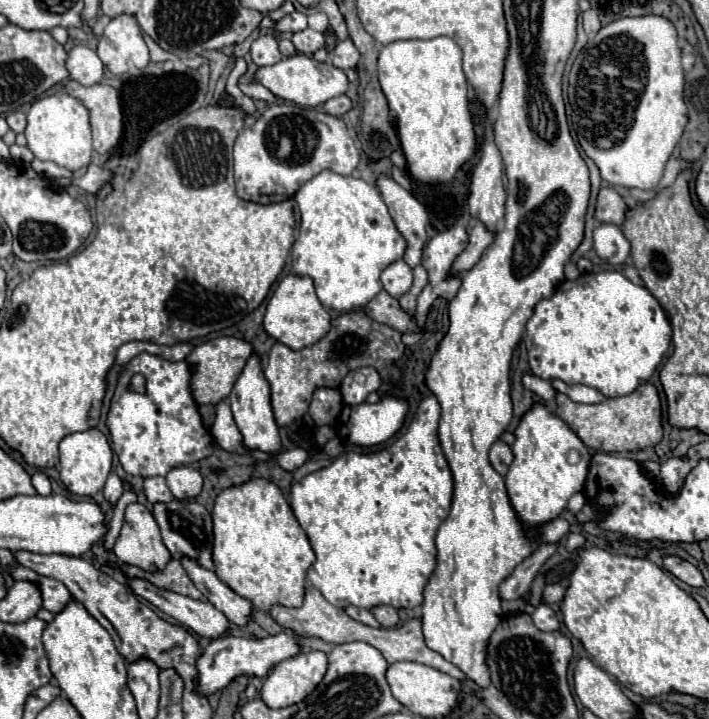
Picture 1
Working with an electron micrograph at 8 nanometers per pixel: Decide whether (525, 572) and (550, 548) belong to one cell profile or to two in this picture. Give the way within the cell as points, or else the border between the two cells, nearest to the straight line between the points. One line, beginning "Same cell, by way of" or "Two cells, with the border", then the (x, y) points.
Same cell, by way of (536, 561)

